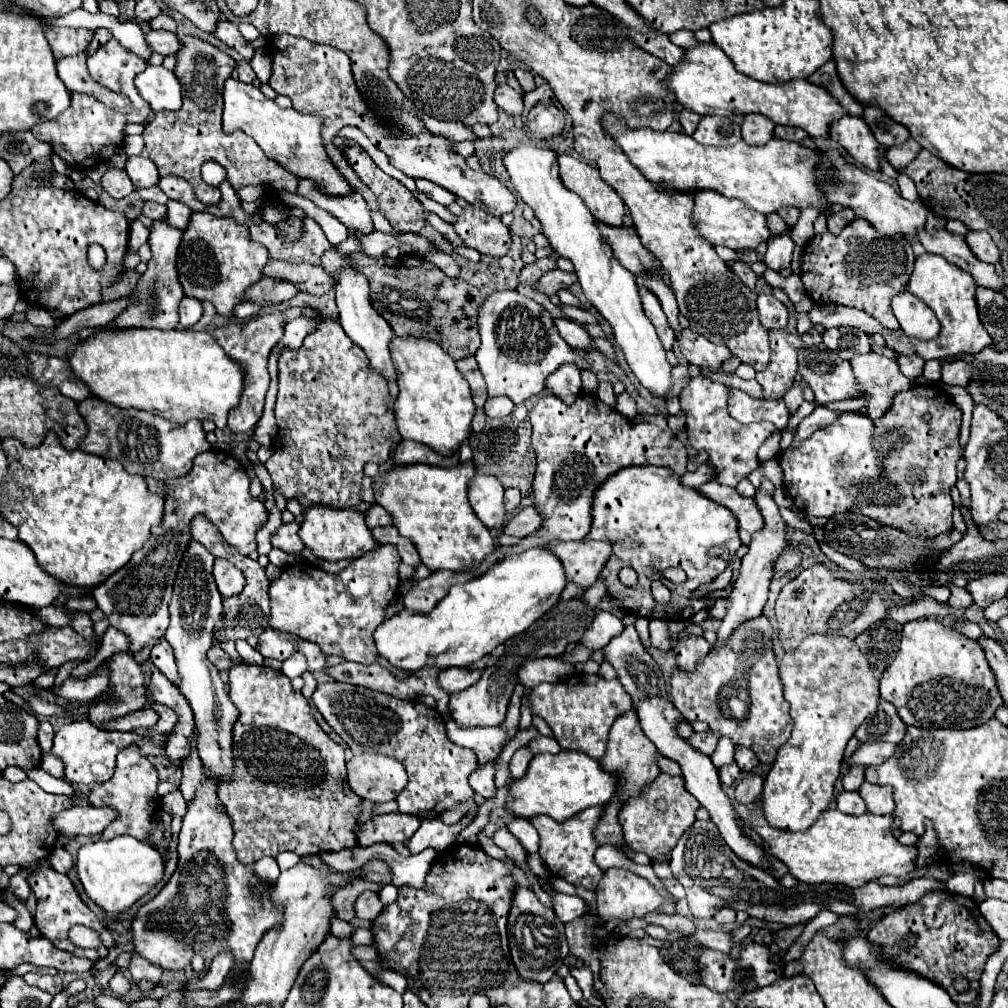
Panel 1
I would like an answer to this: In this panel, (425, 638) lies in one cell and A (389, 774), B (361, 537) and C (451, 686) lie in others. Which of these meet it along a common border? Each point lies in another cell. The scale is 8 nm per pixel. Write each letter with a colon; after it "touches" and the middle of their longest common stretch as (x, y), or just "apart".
A: apart
B: apart
C: touches (452, 667)

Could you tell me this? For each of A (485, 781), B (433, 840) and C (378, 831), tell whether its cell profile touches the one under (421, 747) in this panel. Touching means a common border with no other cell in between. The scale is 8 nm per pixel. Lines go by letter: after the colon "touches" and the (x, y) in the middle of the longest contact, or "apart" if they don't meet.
A: touches (468, 779)
B: touches (429, 818)
C: touches (410, 814)

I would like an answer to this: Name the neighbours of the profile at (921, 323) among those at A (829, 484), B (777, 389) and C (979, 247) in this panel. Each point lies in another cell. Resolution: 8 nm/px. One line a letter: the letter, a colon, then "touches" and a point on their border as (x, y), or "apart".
A: apart
B: apart
C: apart

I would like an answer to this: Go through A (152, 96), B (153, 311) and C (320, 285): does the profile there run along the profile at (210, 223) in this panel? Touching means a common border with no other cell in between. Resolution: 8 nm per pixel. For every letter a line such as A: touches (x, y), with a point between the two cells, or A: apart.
A: apart
B: touches (176, 266)
C: touches (264, 267)

